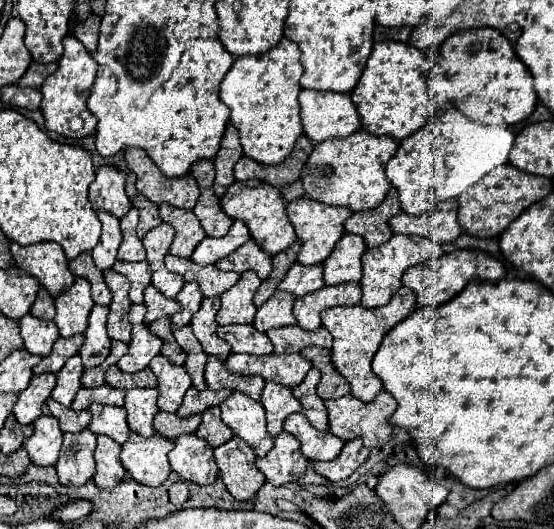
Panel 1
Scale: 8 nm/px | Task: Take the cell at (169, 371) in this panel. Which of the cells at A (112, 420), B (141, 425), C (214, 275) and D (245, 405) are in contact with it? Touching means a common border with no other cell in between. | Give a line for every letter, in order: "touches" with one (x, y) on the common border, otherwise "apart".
A: apart
B: touches (156, 399)
C: apart
D: apart

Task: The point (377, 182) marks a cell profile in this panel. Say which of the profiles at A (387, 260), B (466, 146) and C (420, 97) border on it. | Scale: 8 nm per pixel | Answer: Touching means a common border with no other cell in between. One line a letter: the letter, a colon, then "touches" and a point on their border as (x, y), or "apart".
A: apart
B: touches (387, 162)
C: touches (380, 135)

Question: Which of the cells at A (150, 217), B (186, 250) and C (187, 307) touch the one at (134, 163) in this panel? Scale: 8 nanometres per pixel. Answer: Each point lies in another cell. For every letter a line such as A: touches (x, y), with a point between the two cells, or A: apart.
A: touches (139, 191)
B: touches (175, 206)
C: apart

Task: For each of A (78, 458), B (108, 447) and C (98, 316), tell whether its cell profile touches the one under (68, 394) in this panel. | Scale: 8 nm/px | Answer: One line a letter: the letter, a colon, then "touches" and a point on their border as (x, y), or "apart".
A: apart
B: apart
C: touches (81, 361)

